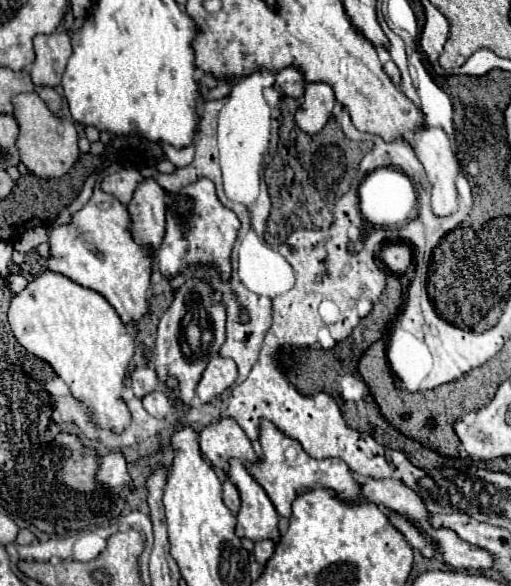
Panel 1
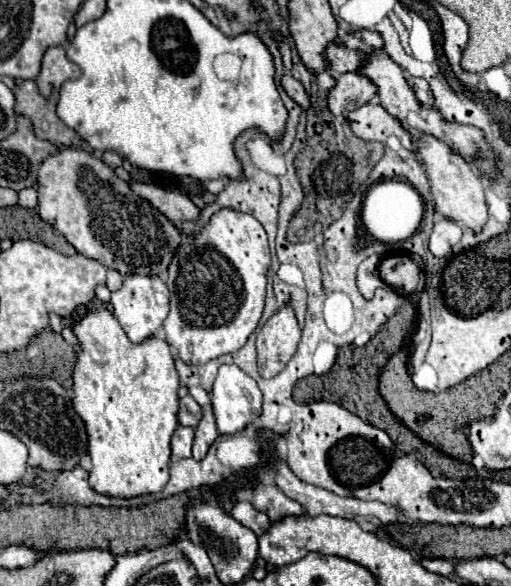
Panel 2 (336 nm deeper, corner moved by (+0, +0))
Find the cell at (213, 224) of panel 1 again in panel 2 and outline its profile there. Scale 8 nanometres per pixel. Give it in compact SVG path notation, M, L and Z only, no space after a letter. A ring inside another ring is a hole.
M222 208L198 234L190 234L176 248L172 262L168 266L168 290L170 290L170 312L164 320L166 342L176 350L184 362L202 364L222 354L240 350L248 336L256 330L262 310L264 310L264 292L266 292L266 272L270 268L270 250L262 224L244 212L234 208Z

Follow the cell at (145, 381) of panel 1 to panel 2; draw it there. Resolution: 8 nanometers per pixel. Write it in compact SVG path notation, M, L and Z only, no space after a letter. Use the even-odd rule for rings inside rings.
M182 396L180 398L180 410L178 410L178 422L182 426L196 426L198 420L202 418L202 410L200 410L200 404L190 396Z

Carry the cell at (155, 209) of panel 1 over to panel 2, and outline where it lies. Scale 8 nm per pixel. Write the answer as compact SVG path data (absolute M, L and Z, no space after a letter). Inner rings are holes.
M128 272L128 274L124 274L122 286L112 292L110 304L114 308L114 316L118 318L120 326L128 334L128 338L132 342L142 342L142 340L146 340L146 336L156 334L158 326L162 326L162 322L168 314L168 300L170 300L170 292L158 276L140 276L136 272Z

